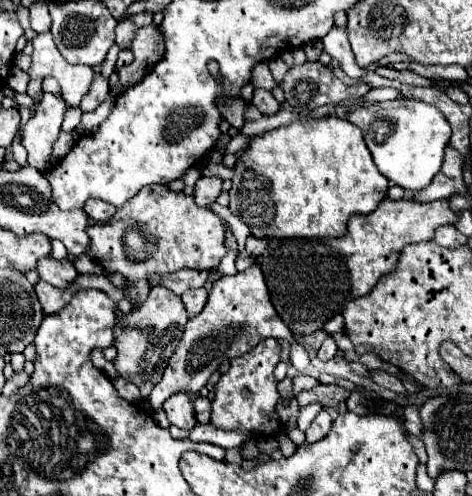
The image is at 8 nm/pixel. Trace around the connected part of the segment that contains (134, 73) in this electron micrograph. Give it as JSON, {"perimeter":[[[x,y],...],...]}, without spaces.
{"perimeter":[[[145,25],[135,31],[131,39],[131,51],[133,51],[133,63],[119,69],[119,87],[127,89],[137,83],[137,79],[143,79],[151,67],[165,55],[165,41],[163,33],[159,31],[159,25]]]}

